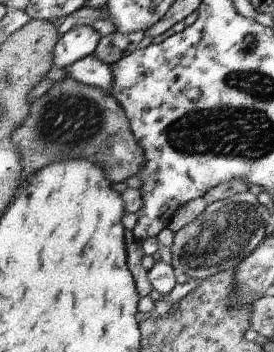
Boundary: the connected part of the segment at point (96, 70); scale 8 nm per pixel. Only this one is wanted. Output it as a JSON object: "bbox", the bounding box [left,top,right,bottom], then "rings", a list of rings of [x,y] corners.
{"bbox":[64,54,112,94],"rings":[[[93,54],[81,58],[80,61],[74,62],[71,66],[66,66],[64,69],[68,77],[72,77],[82,84],[94,86],[94,88],[104,88],[106,94],[110,94],[112,70]]]}

